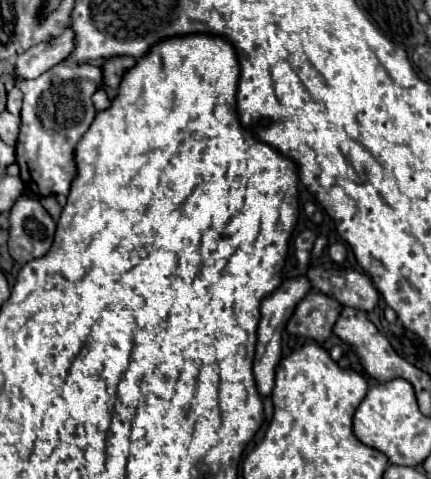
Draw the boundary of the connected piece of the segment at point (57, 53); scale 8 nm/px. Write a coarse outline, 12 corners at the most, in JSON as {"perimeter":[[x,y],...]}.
{"perimeter":[[74,31],[32,45],[16,61],[18,79],[36,79],[74,49]]}

